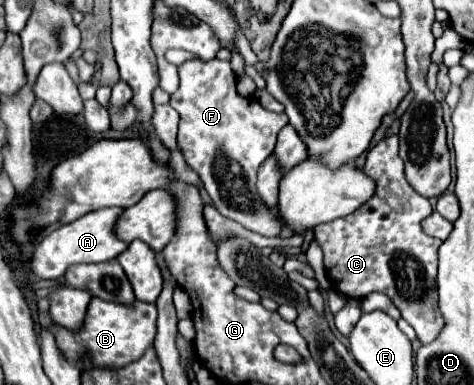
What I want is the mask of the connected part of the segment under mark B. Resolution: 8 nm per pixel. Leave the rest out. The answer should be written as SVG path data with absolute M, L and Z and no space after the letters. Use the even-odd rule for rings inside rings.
M93 297L77 333L61 325L49 325L49 331L57 341L59 353L77 369L83 369L83 359L89 359L97 369L121 369L131 361L137 361L145 353L145 349L153 345L157 333L155 321L157 307L153 303L135 301L135 305L129 307Z

